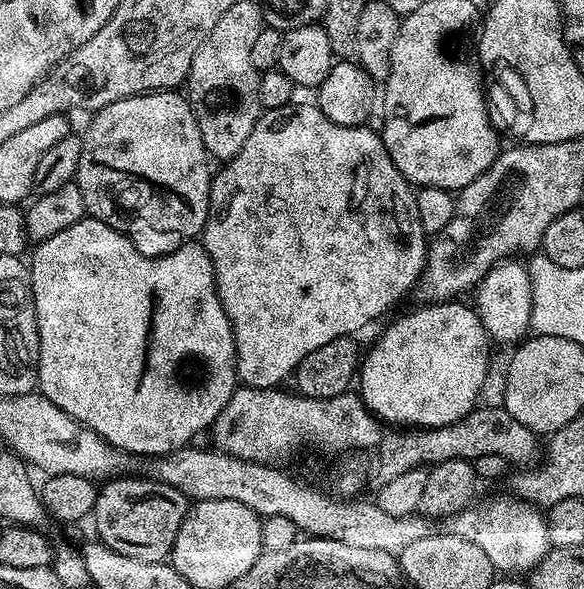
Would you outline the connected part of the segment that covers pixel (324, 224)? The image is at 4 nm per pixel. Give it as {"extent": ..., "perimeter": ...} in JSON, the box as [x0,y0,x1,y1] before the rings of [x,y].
{"extent":[201,103,425,389],"perimeter":[[[292,103],[281,107],[280,109],[268,109],[259,117],[255,123],[255,129],[245,139],[244,145],[241,147],[238,154],[232,159],[228,160],[223,170],[216,172],[211,178],[211,207],[212,210],[207,215],[207,221],[201,227],[201,233],[203,233],[203,239],[201,239],[201,246],[208,260],[210,261],[210,272],[213,274],[214,280],[214,292],[217,294],[218,306],[222,309],[222,314],[225,316],[226,321],[230,325],[230,336],[234,340],[234,360],[235,360],[235,372],[238,380],[242,382],[244,386],[252,389],[273,389],[282,386],[283,380],[290,378],[294,374],[295,369],[301,363],[301,359],[305,359],[305,355],[309,355],[309,351],[317,351],[317,347],[325,347],[325,343],[333,343],[333,339],[341,339],[342,337],[351,337],[355,335],[358,329],[366,327],[370,321],[375,321],[391,303],[410,285],[411,281],[418,278],[420,271],[425,263],[425,237],[419,230],[419,216],[417,215],[417,207],[415,206],[415,193],[412,186],[404,180],[403,176],[397,167],[393,163],[393,159],[389,159],[389,151],[385,151],[383,146],[382,136],[378,132],[375,133],[371,129],[367,129],[366,124],[362,125],[338,125],[333,123],[327,118],[324,113],[319,109],[318,104],[311,103],[311,105],[298,105],[298,103]]]}

